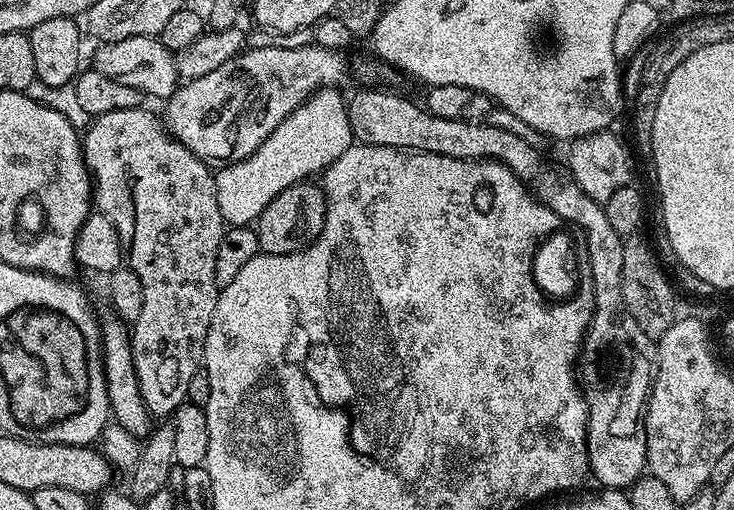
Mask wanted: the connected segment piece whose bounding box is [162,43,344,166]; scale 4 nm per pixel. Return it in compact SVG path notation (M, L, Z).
M316 43L298 49L249 47L222 62L218 70L181 83L175 94L167 97L168 105L162 111L164 127L169 136L209 166L244 160L319 88L339 85L344 76L340 56L337 49L319 48Z

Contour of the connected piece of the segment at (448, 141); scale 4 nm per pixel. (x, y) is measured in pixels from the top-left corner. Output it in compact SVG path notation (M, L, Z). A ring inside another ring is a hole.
M364 86L359 89L361 92L356 92L347 101L348 105L348 117L350 118L350 130L352 131L352 138L355 143L358 144L373 144L374 146L390 146L391 148L406 148L410 152L429 152L430 154L442 154L443 156L449 156L455 160L475 160L477 162L487 162L489 160L496 160L500 164L505 164L511 172L526 187L529 192L532 193L536 199L540 200L546 206L550 206L550 210L554 210L554 214L558 214L561 221L567 222L568 220L572 224L577 224L578 227L584 231L584 244L588 247L588 268L592 271L592 280L590 280L590 286L594 290L594 302L596 303L596 309L592 312L592 321L588 327L588 333L584 336L584 343L580 345L580 354L578 357L578 383L581 392L584 393L584 401L588 407L588 471L591 479L597 480L601 489L615 488L617 490L627 490L631 488L633 482L640 476L645 475L648 467L648 459L646 458L646 430L644 429L644 410L648 407L648 393L652 390L652 378L654 375L654 369L656 366L656 346L653 337L647 336L642 330L642 326L638 326L638 322L634 322L634 318L626 310L624 305L624 299L622 298L622 246L624 241L622 237L614 230L614 226L610 226L610 221L606 218L604 213L604 206L597 202L594 198L590 198L590 194L586 194L579 186L576 185L575 180L571 175L559 172L552 164L547 164L544 161L544 152L539 148L530 146L530 142L522 142L522 138L518 138L515 134L509 134L507 130L498 130L498 126L490 126L486 122L479 120L471 120L470 122L458 122L454 118L434 118L434 114L430 114L419 103L416 104L412 100L407 100L404 96L399 96L396 92L388 92L392 90L385 90L380 86Z

